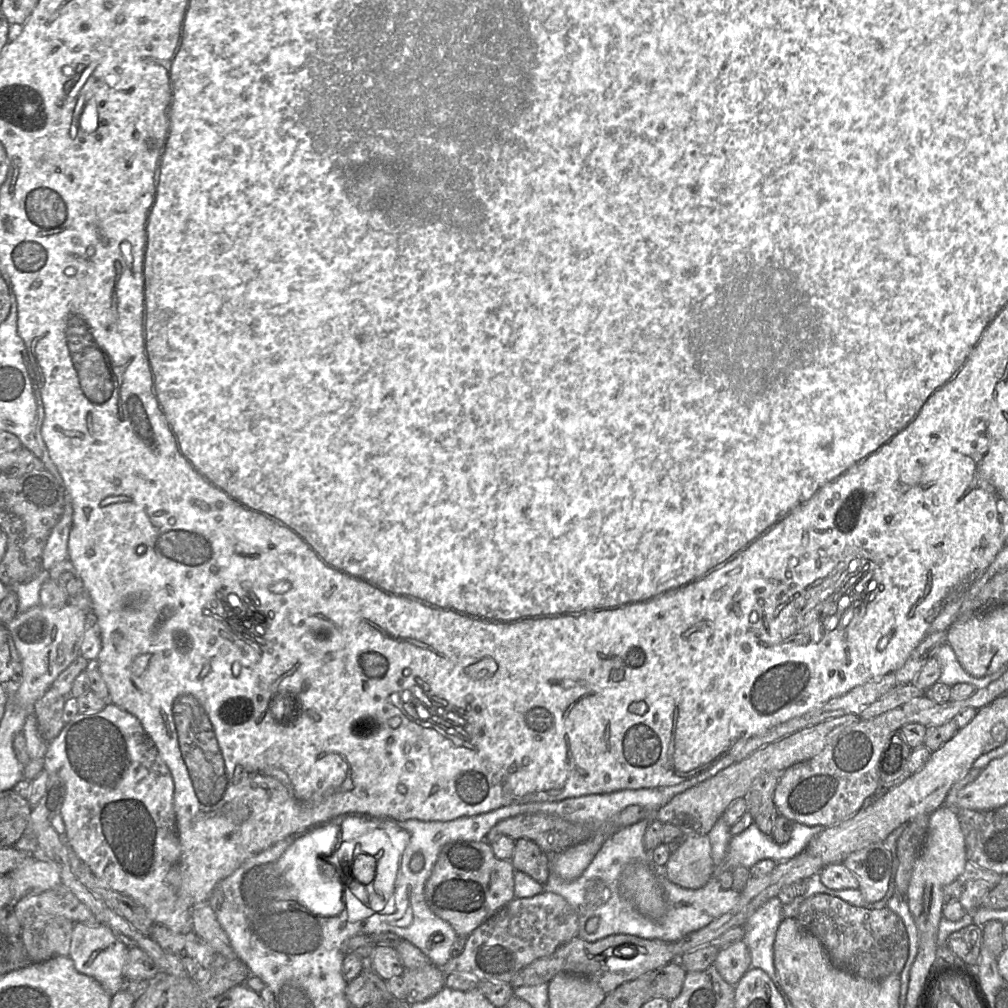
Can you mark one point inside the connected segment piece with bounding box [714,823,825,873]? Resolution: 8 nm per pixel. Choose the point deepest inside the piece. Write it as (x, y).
(747, 848)

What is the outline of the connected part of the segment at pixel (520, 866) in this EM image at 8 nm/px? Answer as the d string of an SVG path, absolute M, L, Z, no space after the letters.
M521 838L515 840L511 858L514 869L522 871L541 884L550 875L550 854L544 852L535 842Z

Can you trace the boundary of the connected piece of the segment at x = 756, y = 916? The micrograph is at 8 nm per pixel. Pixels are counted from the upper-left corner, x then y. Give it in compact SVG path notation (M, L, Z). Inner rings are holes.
M777 897L769 899L745 922L743 941L751 955L751 967L767 973L783 1000L791 1003L779 983L774 965L774 940L777 929L783 920L783 904Z

